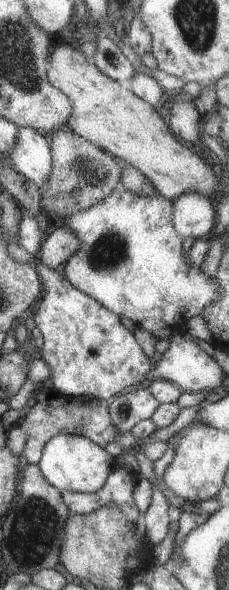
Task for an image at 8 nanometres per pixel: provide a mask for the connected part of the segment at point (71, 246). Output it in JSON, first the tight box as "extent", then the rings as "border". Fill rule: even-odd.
{"extent":[36,223,79,271],"border":[[[64,223],[44,239],[36,260],[40,260],[49,269],[58,271],[73,254],[76,254],[79,246],[79,238]]]}

